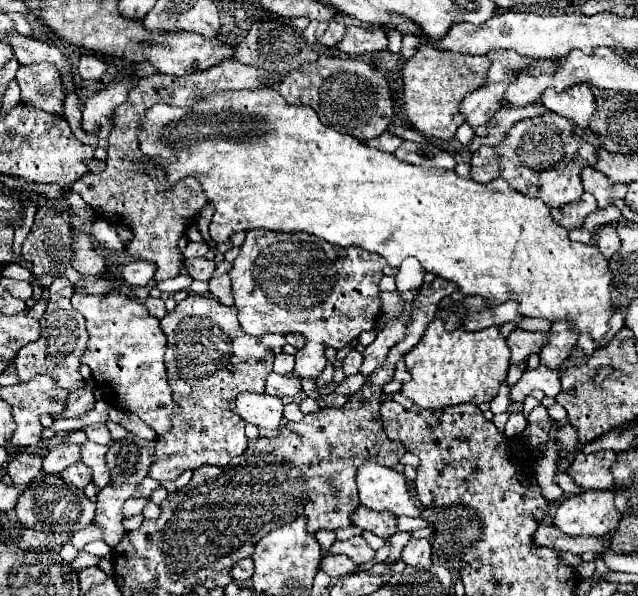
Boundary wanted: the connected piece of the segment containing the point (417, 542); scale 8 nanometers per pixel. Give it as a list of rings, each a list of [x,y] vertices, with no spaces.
[[[410,539],[402,551],[402,559],[412,567],[430,567],[432,565],[432,545],[428,539]]]

